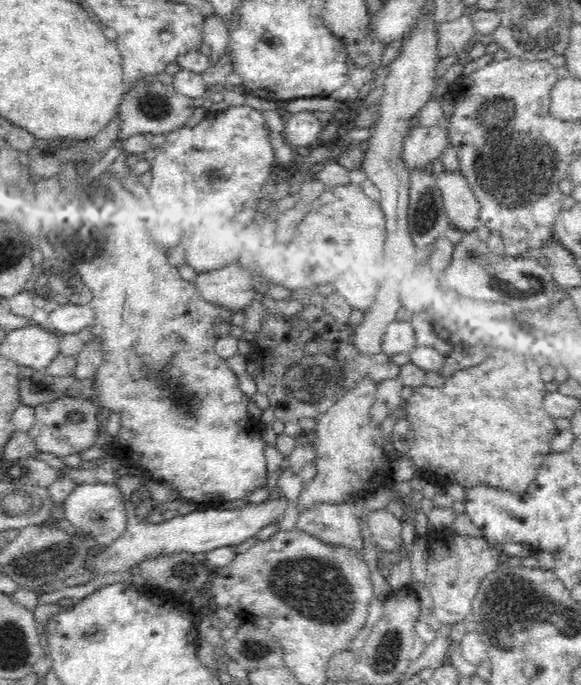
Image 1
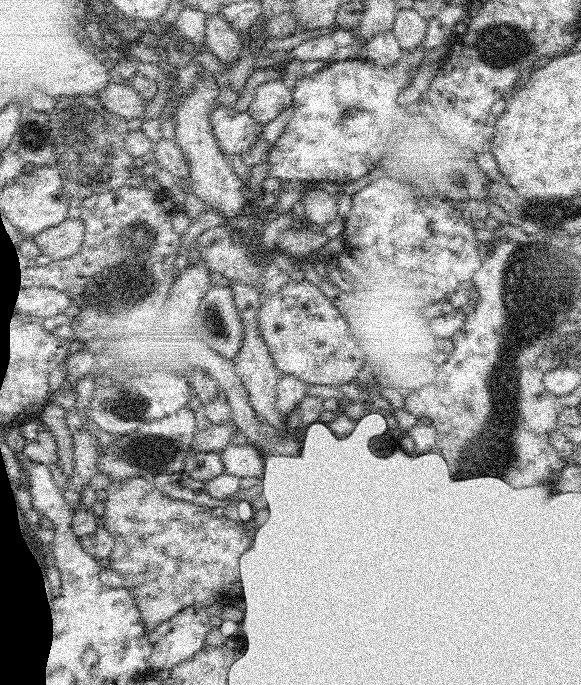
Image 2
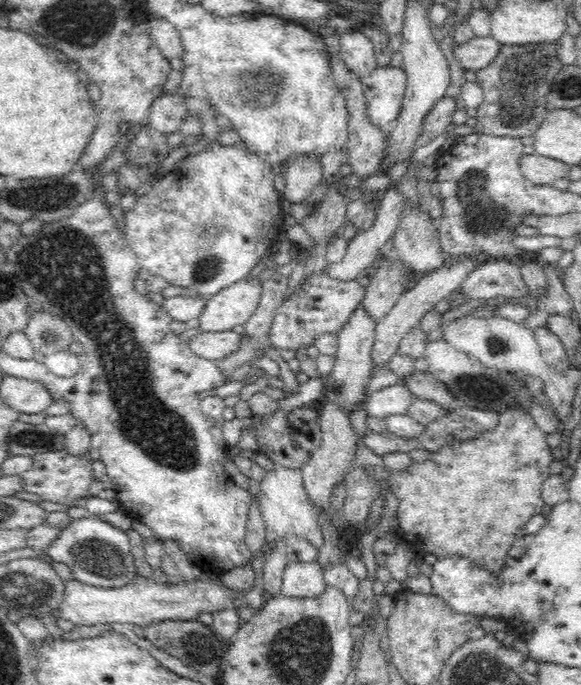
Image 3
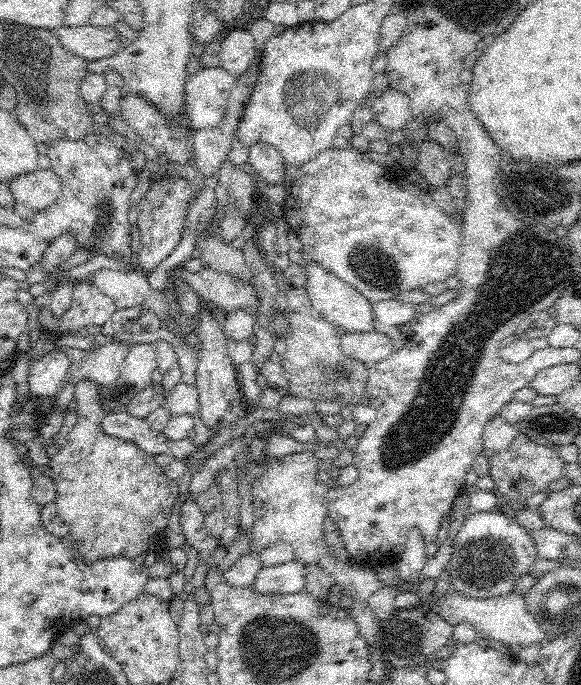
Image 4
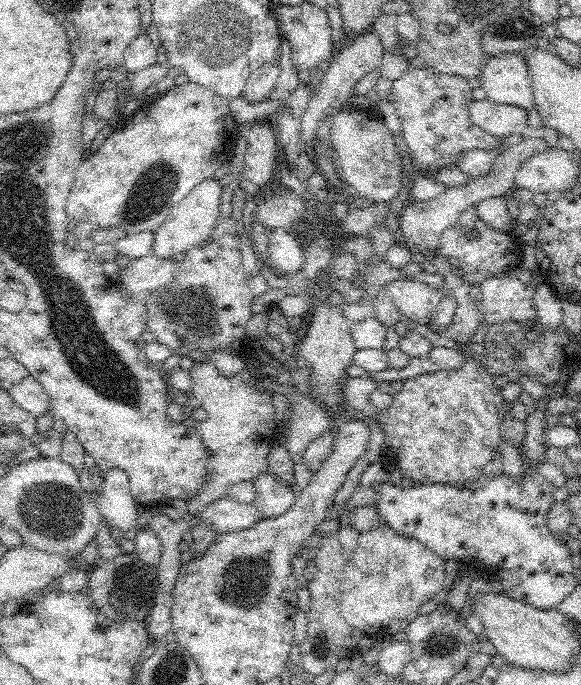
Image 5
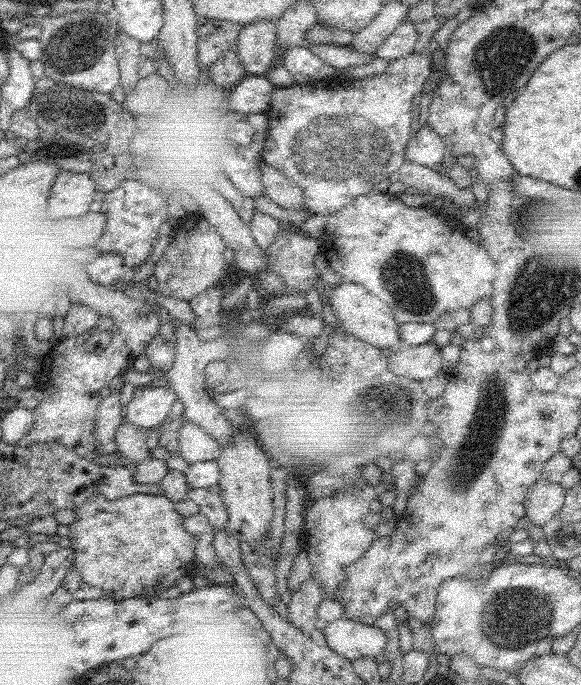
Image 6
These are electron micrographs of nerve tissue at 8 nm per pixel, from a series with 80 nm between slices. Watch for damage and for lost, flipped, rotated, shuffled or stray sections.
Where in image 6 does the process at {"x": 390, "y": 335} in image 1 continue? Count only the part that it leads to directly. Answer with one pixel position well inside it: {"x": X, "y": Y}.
{"x": 196, "y": 446}

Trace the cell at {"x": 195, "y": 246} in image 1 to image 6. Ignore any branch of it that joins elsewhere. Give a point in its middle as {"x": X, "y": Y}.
{"x": 367, "y": 319}

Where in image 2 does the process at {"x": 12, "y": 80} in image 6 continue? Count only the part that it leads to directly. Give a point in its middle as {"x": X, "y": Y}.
{"x": 2, "y": 127}

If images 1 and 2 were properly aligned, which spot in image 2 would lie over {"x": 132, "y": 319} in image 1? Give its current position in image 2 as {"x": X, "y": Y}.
{"x": 504, "y": 396}

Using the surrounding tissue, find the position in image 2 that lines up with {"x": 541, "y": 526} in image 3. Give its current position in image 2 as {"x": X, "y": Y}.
{"x": 108, "y": 582}

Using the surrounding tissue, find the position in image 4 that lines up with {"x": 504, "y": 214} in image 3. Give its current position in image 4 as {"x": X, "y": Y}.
{"x": 79, "y": 242}

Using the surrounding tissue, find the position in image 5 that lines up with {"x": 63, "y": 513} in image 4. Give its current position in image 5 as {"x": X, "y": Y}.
{"x": 487, "y": 447}

